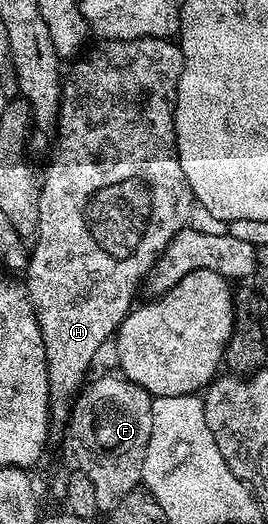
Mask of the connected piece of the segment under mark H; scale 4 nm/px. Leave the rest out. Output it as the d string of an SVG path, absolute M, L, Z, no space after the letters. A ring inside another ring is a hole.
M141 37L136 39L107 39L99 42L97 45L99 47L92 48L93 46L91 46L89 50L87 50L85 54L83 54L81 58L79 58L77 62L73 64L75 67L72 68L71 71L69 68L68 74L65 76L62 85L62 104L60 104L58 107L58 121L56 124L56 132L58 131L58 152L55 153L54 160L51 161L50 168L48 168L46 171L46 180L43 178L40 183L40 190L38 193L40 225L38 226L38 235L34 238L32 250L28 255L28 270L24 275L24 282L30 292L30 300L34 306L34 316L40 325L40 333L42 334L44 349L46 350L46 364L48 365L48 389L50 390L50 425L55 432L65 432L67 430L69 418L72 414L72 404L74 403L76 396L79 394L80 388L83 386L82 381L86 375L86 370L93 365L94 358L96 358L98 355L98 350L100 350L101 347L109 341L109 339L111 342L111 340L115 338L119 325L126 320L127 315L130 314L132 308L135 306L136 300L134 300L134 294L137 293L138 287L140 291L146 276L150 274L150 271L154 267L154 263L156 260L158 260L159 255L162 254L162 250L164 250L164 248L166 248L166 246L168 246L168 244L174 240L176 233L187 230L190 222L190 214L192 213L192 209L196 206L196 200L194 194L192 193L192 189L184 177L184 169L180 169L180 161L178 160L178 142L174 140L174 103L178 99L178 82L180 81L180 73L182 72L181 46L179 46L177 42L171 41L170 39L143 39Z

